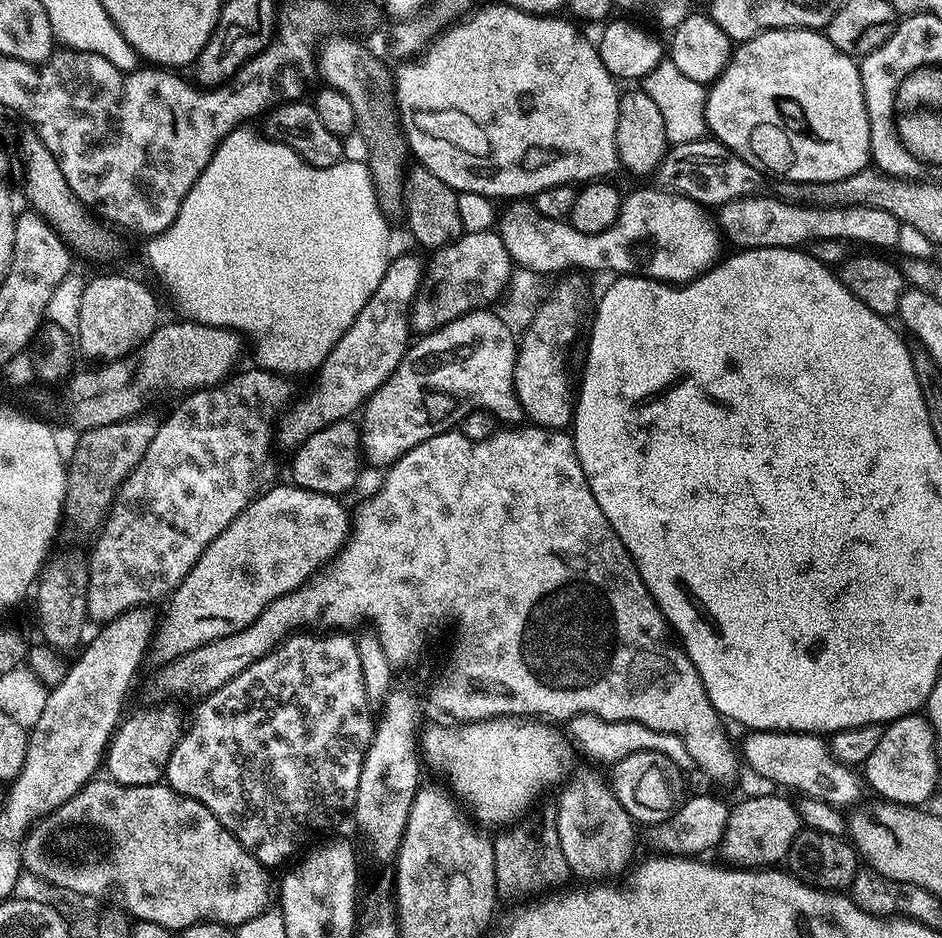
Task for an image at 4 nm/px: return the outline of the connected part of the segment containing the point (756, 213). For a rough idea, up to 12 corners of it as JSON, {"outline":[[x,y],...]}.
{"outline":[[779,195],[719,205],[737,249],[857,240],[895,249],[901,223],[874,206]]}

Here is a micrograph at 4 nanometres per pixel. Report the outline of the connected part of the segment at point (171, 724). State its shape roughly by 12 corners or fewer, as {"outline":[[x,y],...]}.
{"outline":[[172,704],[136,712],[112,733],[107,775],[165,779],[186,720]]}

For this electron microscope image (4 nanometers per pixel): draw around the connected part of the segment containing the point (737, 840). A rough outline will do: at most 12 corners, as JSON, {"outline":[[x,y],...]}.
{"outline":[[749,796],[718,852],[741,870],[779,865],[798,833],[795,803]]}

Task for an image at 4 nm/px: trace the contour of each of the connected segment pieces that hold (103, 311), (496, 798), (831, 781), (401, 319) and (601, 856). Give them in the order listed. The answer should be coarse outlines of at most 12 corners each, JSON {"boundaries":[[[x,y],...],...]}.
{"boundaries":[[[132,276],[87,281],[78,348],[129,356],[158,326],[156,296]],[[540,718],[432,724],[418,744],[473,821],[515,825],[573,775]],[[747,733],[742,760],[847,809],[862,780],[819,735]],[[395,257],[278,444],[359,413],[410,347],[422,260]],[[573,775],[554,809],[573,877],[629,871],[636,828],[611,787]]]}

